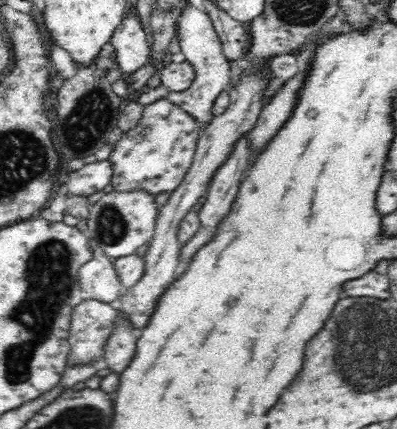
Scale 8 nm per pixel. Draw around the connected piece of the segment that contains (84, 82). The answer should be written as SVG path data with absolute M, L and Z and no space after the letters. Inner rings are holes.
M110 42L100 48L98 55L88 65L73 61L74 75L64 78L60 87L52 95L56 108L56 127L52 131L52 141L62 160L70 161L86 157L102 149L108 133L117 127L122 107L125 104L118 96L112 83L124 77L115 60L115 53Z

